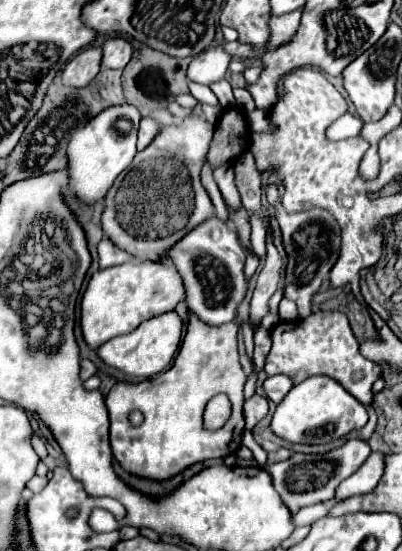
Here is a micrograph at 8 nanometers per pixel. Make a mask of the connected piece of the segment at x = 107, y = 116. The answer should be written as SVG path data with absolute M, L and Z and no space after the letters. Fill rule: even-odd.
M131 104L111 106L111 108L103 110L101 114L97 114L85 128L79 128L71 136L69 148L67 148L67 176L69 176L69 188L77 200L81 200L87 206L103 202L109 188L113 186L113 180L133 162L133 158L137 154L135 142L137 142L139 120L141 120L139 110ZM121 118L125 118L133 124L131 132L127 132L127 134L117 132L115 124Z

